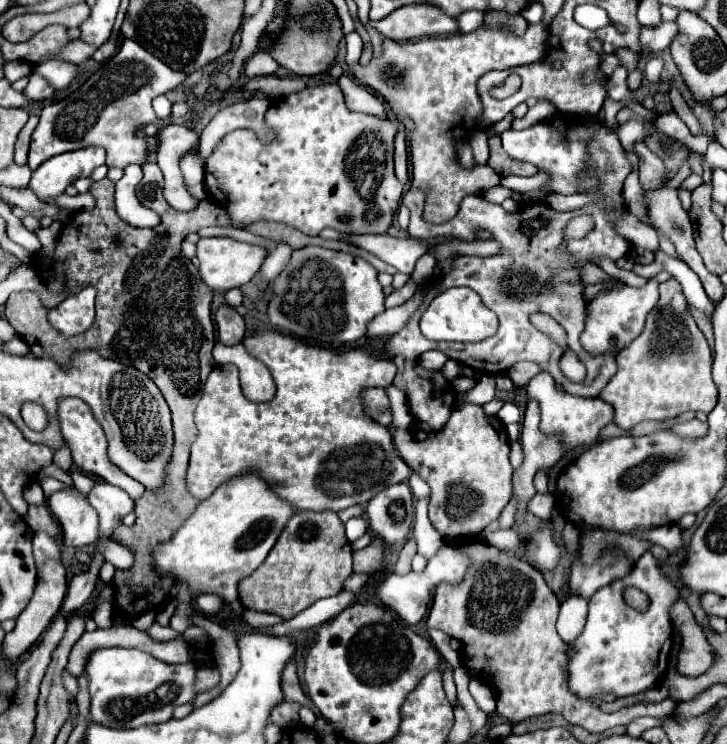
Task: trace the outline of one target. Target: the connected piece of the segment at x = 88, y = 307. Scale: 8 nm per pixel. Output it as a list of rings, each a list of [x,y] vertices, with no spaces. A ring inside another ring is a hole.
[[[96,288],[80,290],[78,294],[68,296],[64,302],[50,310],[50,324],[66,336],[74,336],[88,330],[94,322],[94,296]]]

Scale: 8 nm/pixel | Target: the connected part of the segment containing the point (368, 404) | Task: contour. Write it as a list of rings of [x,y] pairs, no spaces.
[[[366,388],[362,392],[362,402],[364,402],[364,410],[378,420],[384,426],[392,424],[392,412],[390,412],[390,402],[386,396],[384,388]]]

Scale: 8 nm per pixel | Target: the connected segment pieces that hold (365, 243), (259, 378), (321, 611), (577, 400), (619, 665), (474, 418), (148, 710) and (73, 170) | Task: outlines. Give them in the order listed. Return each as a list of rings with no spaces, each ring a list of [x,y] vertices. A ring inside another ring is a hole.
[[[388,234],[384,236],[346,236],[342,242],[354,244],[374,256],[378,256],[382,262],[394,266],[402,274],[412,274],[416,260],[428,252],[428,242],[416,240],[416,238],[392,238]]]
[[[216,342],[212,356],[216,364],[236,364],[240,370],[240,384],[246,398],[252,402],[266,402],[274,398],[276,386],[272,382],[270,370],[258,362],[254,356],[246,352],[242,344],[236,346],[222,346],[222,342]]]
[[[342,590],[337,595],[318,600],[309,608],[288,620],[288,622],[280,622],[280,624],[272,626],[268,634],[274,634],[274,636],[292,636],[296,631],[320,625],[355,601],[355,594]]]
[[[540,372],[538,376],[534,376],[528,386],[526,392],[530,398],[536,398],[540,402],[540,412],[542,412],[542,430],[546,434],[560,434],[568,446],[566,456],[570,456],[570,452],[578,446],[592,446],[596,444],[598,432],[612,422],[614,410],[610,404],[602,402],[600,398],[580,398],[580,396],[572,396],[568,392],[556,390],[556,382],[554,378],[550,378],[550,372]]]
[[[646,552],[634,566],[634,570],[620,578],[614,580],[612,584],[604,586],[602,590],[598,590],[592,598],[590,598],[590,610],[588,610],[588,618],[586,618],[586,626],[582,630],[582,634],[568,644],[568,688],[570,692],[574,692],[578,698],[588,700],[594,704],[594,700],[602,700],[604,696],[614,696],[614,698],[622,698],[622,696],[634,696],[640,694],[644,690],[656,688],[658,680],[662,680],[668,672],[668,664],[670,664],[670,650],[672,650],[672,622],[668,616],[668,608],[678,600],[678,588],[660,572],[656,558]],[[626,586],[634,586],[638,590],[642,590],[650,604],[644,612],[634,610],[632,606],[626,604],[622,592]]]
[[[458,404],[452,410],[450,420],[446,422],[444,430],[404,430],[398,428],[394,432],[394,444],[400,454],[400,458],[428,482],[432,494],[430,494],[430,506],[428,516],[432,526],[442,536],[474,536],[480,534],[490,522],[494,522],[504,506],[510,500],[512,494],[512,466],[508,462],[508,434],[502,422],[496,416],[486,416],[480,406],[476,404]]]
[[[98,648],[94,650],[84,666],[84,678],[88,680],[88,692],[92,698],[92,722],[114,726],[114,728],[138,728],[144,724],[160,724],[172,718],[176,706],[190,702],[196,696],[196,666],[188,664],[166,664],[152,654],[138,648]],[[170,682],[170,690],[164,696],[158,696],[162,684]]]
[[[86,146],[82,150],[54,156],[32,174],[30,188],[42,202],[50,202],[54,196],[60,196],[78,176],[90,176],[90,172],[96,166],[102,166],[104,160],[106,152],[100,146]]]

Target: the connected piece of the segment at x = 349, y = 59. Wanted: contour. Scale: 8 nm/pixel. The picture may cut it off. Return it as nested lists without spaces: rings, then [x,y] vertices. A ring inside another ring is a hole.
[[[351,32],[350,34],[345,35],[346,41],[346,63],[354,64],[359,61],[363,42],[359,34],[357,32]]]

